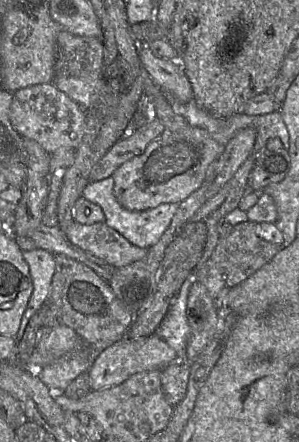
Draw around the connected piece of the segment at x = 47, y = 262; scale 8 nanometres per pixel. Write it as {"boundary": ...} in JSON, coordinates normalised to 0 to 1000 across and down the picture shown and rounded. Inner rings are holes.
{"boundary":[[[120,561],[77,570],[97,602],[110,658],[70,722],[60,751],[87,744],[97,724],[161,679],[174,629],[187,611],[181,577],[151,563]]]}

